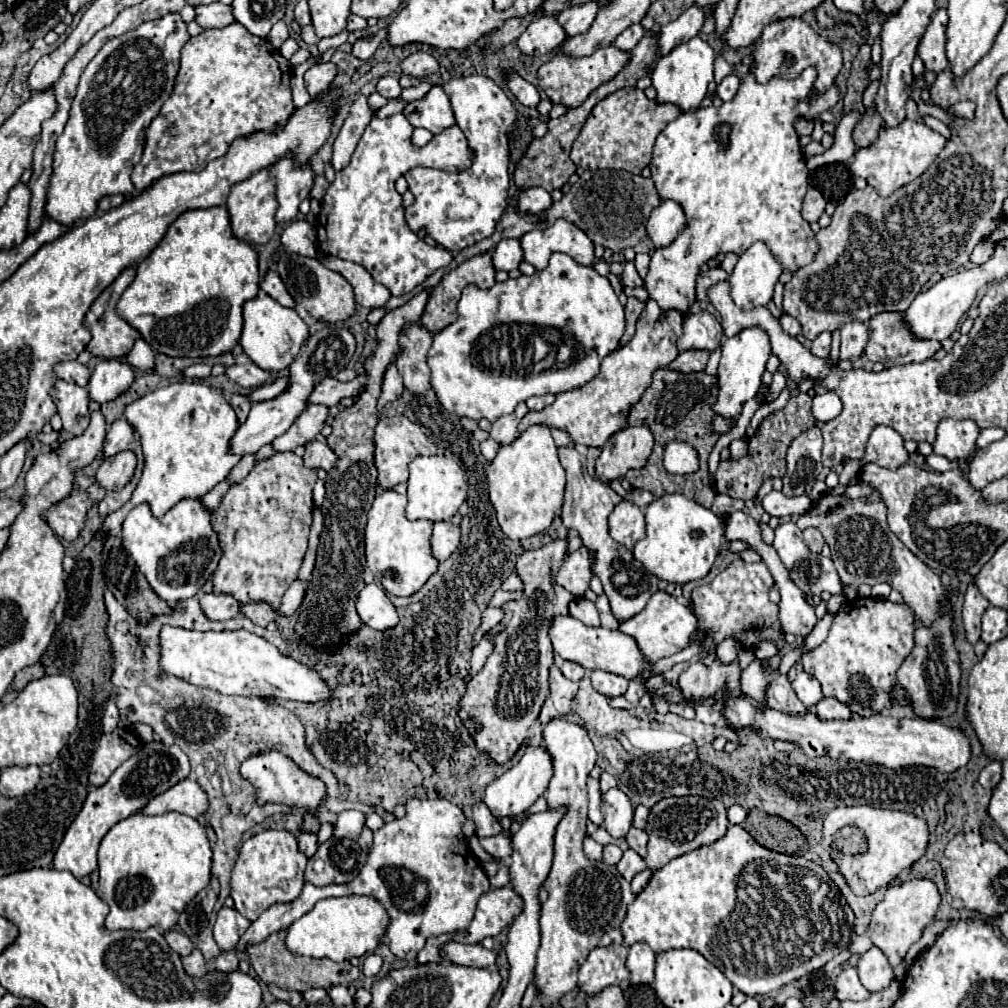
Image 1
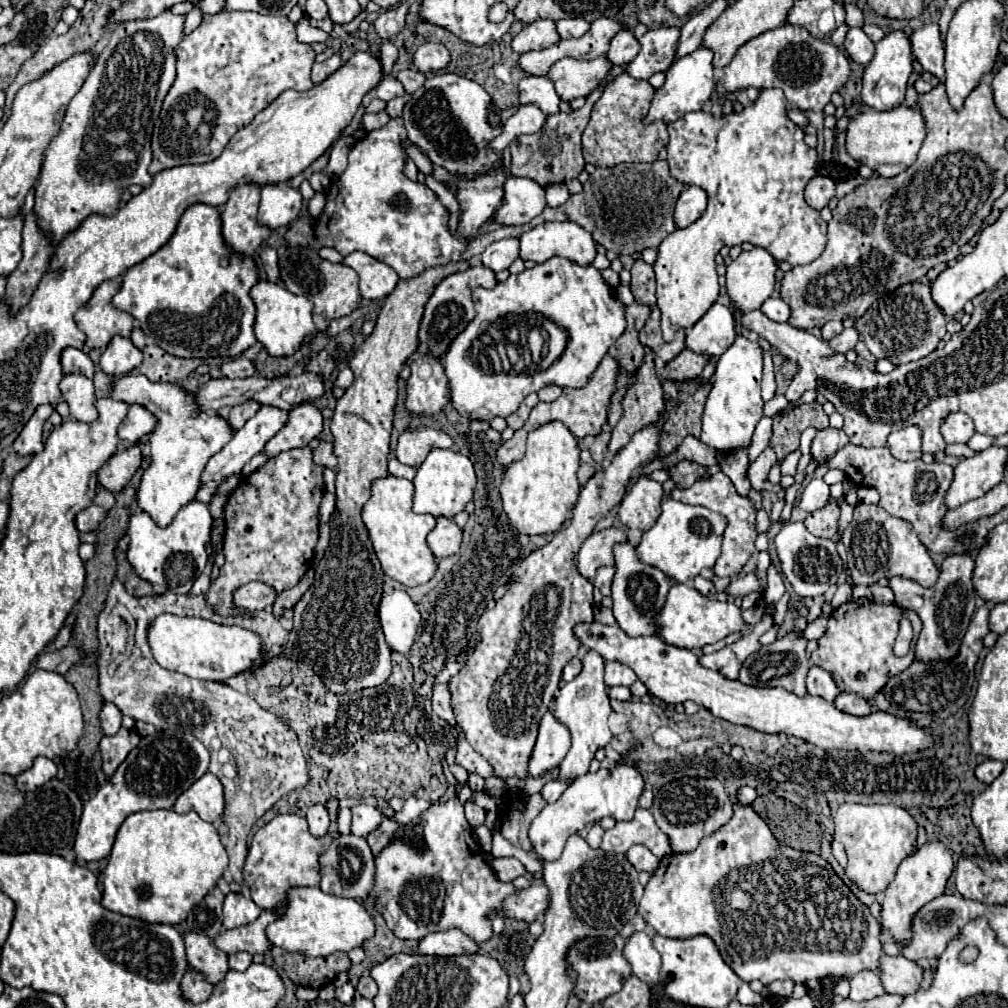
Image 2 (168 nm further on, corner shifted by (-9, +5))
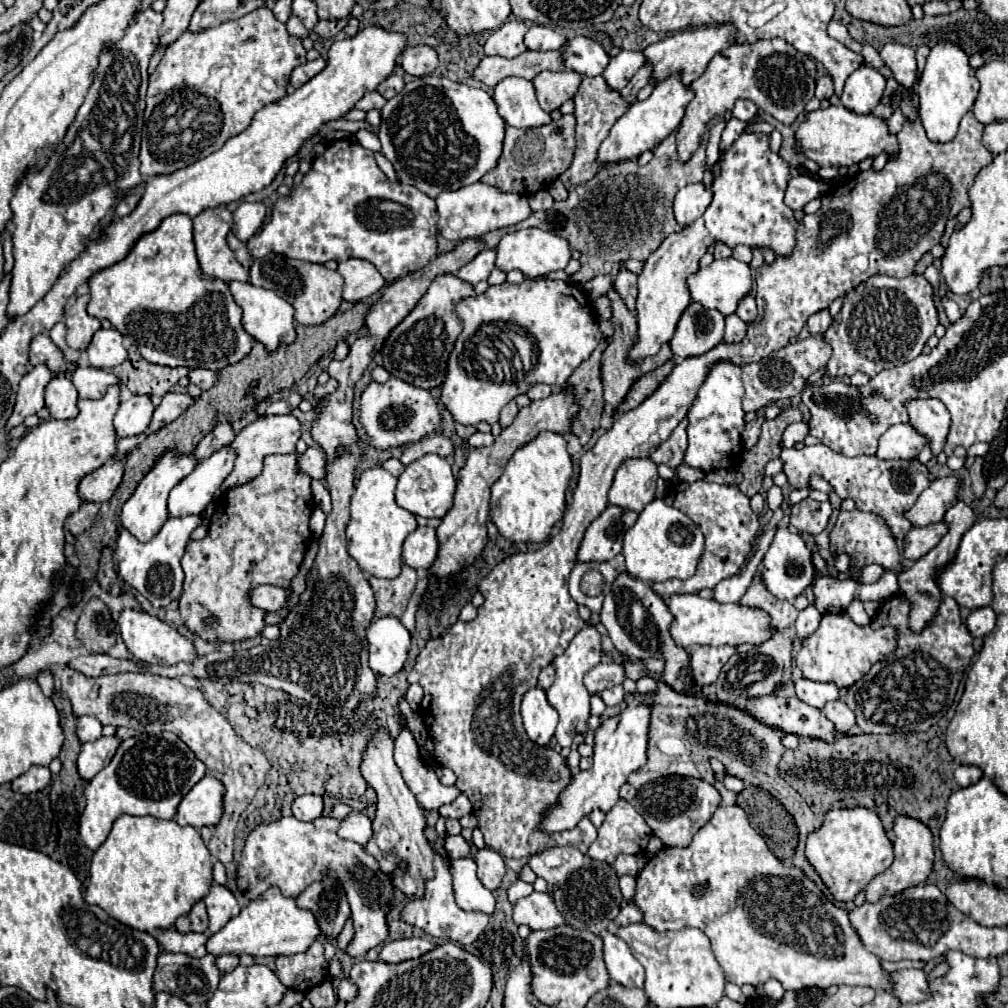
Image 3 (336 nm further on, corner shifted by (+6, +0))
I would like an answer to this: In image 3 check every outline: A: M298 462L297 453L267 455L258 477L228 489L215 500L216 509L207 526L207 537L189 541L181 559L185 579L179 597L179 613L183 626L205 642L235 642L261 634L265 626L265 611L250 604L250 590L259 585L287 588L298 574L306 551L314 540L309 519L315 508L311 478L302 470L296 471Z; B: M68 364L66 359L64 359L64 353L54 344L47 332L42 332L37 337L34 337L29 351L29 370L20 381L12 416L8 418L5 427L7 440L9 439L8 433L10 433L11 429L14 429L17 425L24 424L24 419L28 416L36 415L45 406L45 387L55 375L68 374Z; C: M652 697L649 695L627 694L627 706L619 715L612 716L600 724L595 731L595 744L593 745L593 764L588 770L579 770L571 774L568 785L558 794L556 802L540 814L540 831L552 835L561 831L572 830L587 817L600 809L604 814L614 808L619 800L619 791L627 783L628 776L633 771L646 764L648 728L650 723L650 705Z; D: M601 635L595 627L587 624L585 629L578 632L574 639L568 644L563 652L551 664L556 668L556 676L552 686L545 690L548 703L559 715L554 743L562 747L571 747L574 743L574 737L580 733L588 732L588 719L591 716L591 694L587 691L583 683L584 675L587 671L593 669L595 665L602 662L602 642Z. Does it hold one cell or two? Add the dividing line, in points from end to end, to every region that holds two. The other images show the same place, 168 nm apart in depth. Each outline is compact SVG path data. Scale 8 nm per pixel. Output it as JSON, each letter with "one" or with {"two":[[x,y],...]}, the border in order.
{"A":"one","B":{"two":[[29,367],[43,363],[54,375]]},"C":"one","D":"one"}

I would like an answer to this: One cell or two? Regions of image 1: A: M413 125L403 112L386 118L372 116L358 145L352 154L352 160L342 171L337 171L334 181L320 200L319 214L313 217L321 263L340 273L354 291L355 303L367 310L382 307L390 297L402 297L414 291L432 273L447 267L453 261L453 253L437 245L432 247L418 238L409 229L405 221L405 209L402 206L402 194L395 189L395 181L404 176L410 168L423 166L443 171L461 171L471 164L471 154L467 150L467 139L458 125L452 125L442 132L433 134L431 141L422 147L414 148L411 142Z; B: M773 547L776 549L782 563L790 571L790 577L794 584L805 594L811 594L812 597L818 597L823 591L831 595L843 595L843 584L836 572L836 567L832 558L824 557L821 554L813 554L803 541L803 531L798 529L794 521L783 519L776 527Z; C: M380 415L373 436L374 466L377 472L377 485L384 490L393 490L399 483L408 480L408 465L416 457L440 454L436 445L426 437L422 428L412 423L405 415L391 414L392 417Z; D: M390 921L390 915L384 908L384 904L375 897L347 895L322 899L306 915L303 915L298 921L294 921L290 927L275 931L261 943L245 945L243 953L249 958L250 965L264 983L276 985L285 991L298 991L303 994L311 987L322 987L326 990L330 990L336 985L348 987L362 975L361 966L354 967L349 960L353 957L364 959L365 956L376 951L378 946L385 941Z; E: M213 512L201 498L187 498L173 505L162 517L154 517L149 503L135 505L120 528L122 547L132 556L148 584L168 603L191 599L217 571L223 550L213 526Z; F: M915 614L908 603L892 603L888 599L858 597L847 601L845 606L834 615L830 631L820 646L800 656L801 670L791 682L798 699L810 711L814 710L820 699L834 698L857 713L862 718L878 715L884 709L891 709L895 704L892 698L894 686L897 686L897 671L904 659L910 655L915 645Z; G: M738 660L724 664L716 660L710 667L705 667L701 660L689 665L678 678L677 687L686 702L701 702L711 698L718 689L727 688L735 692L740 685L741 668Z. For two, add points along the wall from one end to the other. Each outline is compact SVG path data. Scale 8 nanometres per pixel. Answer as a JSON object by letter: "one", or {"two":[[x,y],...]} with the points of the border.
{"A":{"two":[[322,255],[331,254],[359,264],[375,280],[383,284],[391,295]]},"B":"one","C":"one","D":{"two":[[287,928],[285,946],[292,952],[312,957],[327,957],[335,961],[348,960]]},"E":"one","F":{"two":[[802,670],[815,678],[824,696]]},"G":"one"}

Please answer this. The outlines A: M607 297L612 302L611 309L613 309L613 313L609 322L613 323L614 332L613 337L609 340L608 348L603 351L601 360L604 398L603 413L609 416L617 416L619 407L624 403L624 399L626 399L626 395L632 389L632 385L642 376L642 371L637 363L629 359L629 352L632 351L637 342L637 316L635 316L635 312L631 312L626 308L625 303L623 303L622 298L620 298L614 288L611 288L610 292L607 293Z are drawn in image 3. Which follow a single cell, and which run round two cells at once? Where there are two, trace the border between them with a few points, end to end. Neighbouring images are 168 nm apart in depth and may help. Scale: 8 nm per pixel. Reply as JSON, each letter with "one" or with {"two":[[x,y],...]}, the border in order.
{"A":"one"}

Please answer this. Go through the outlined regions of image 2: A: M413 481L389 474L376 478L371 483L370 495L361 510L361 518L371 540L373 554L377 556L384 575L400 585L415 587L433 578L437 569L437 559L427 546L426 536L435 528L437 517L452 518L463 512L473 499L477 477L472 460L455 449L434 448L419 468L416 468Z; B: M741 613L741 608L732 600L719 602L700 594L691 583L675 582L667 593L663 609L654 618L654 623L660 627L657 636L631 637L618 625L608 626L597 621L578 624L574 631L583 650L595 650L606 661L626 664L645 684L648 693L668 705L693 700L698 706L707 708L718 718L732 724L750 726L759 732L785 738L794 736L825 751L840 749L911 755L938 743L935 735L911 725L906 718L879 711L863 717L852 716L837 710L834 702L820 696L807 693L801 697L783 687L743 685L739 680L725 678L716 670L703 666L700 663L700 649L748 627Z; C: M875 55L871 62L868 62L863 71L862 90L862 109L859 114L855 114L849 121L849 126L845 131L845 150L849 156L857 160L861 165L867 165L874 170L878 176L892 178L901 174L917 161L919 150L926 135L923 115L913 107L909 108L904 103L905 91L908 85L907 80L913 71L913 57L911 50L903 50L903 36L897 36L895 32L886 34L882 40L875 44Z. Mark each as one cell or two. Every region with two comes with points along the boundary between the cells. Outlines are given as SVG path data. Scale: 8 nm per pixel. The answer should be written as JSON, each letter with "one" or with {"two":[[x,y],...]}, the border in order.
{"A":{"two":[[412,481],[413,497],[411,508],[416,513],[430,513],[435,519]]},"B":{"two":[[657,635],[673,645],[698,651]]},"C":{"two":[[902,104],[883,110],[863,106]]}}

